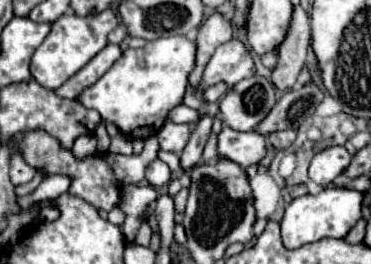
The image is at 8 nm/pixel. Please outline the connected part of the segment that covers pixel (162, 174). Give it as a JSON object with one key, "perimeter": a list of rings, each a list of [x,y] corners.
{"perimeter":[[[162,160],[150,162],[148,168],[146,168],[146,180],[154,188],[160,188],[160,186],[168,184],[170,182],[170,168],[168,168],[168,164],[162,162]]]}

